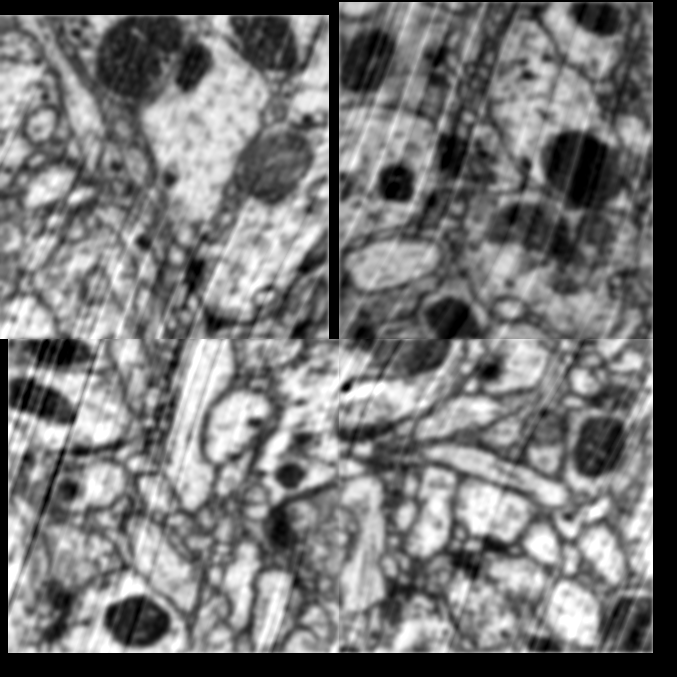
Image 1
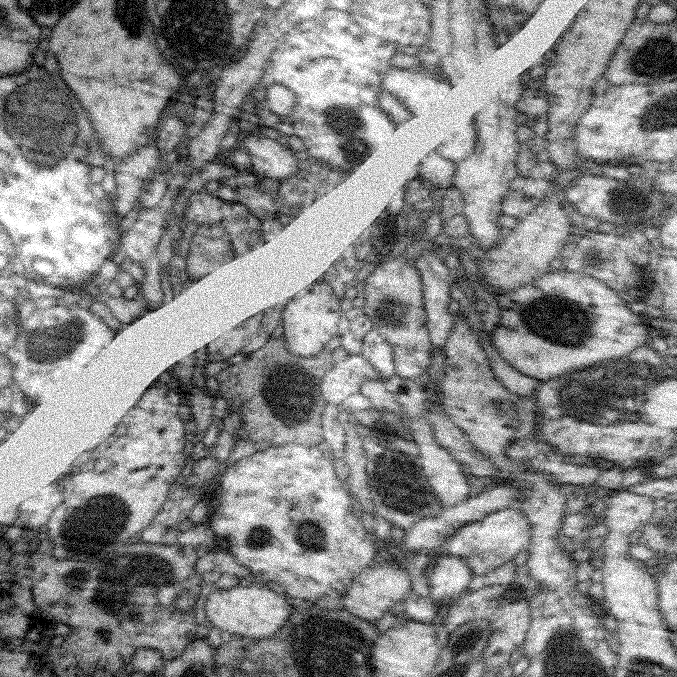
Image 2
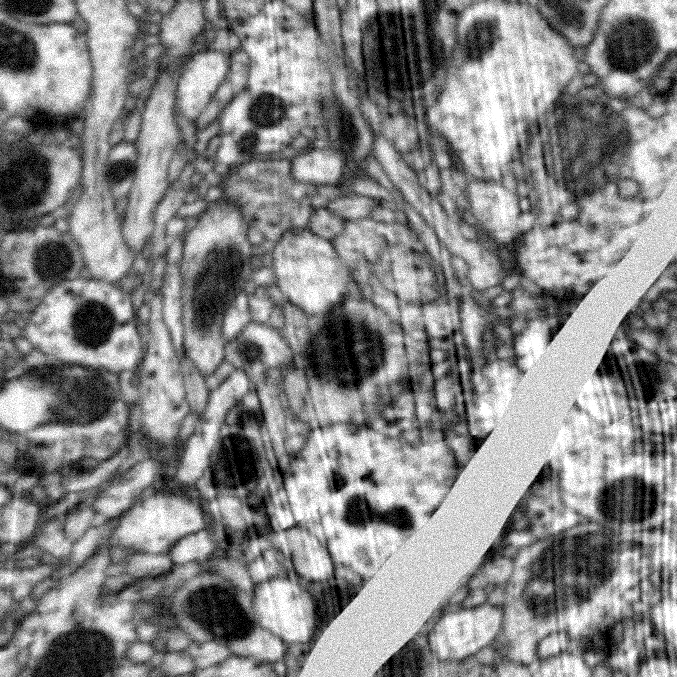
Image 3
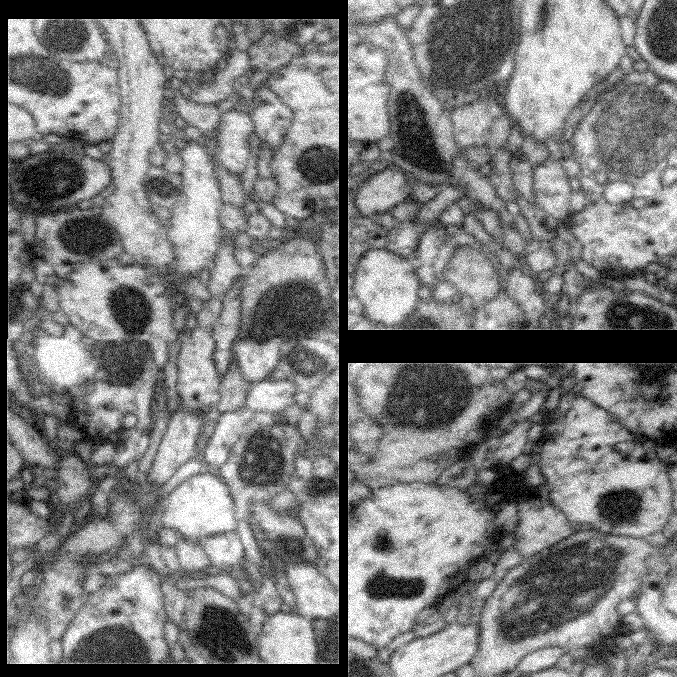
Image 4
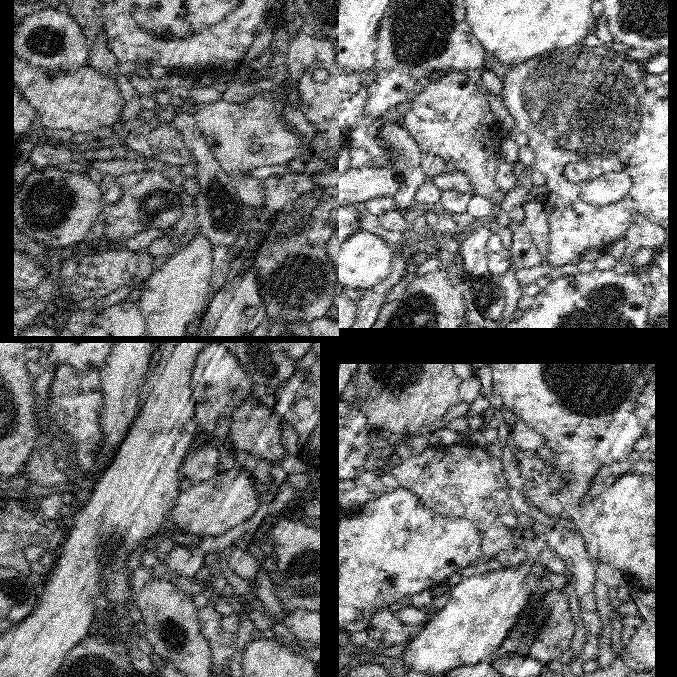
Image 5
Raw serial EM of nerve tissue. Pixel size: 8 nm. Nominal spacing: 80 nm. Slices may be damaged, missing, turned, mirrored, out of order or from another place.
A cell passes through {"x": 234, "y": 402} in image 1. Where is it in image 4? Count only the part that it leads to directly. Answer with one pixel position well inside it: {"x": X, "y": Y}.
{"x": 232, "y": 136}

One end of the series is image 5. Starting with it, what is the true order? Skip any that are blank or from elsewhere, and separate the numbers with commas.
5, 4, 3, 2, 1

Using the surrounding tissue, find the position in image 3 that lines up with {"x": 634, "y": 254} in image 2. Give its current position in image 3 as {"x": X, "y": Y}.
{"x": 14, "y": 253}

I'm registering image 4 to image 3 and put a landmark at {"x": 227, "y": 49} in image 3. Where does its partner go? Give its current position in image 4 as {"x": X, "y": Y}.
{"x": 258, "y": 104}

